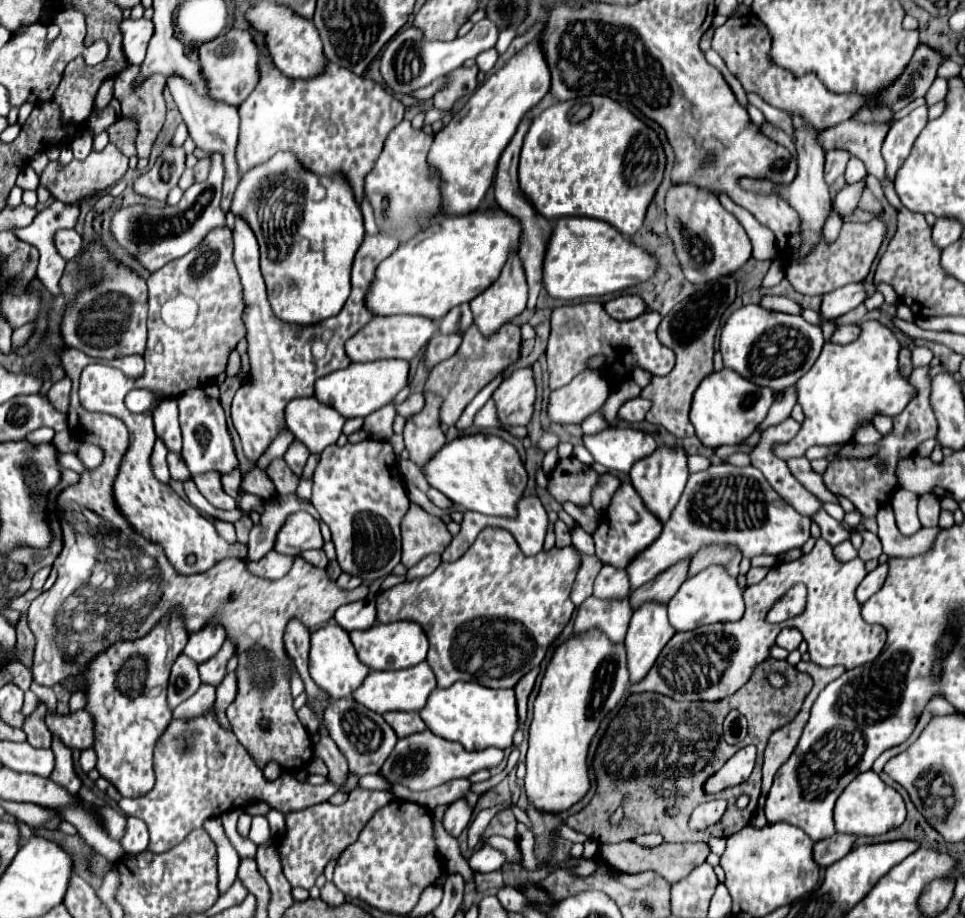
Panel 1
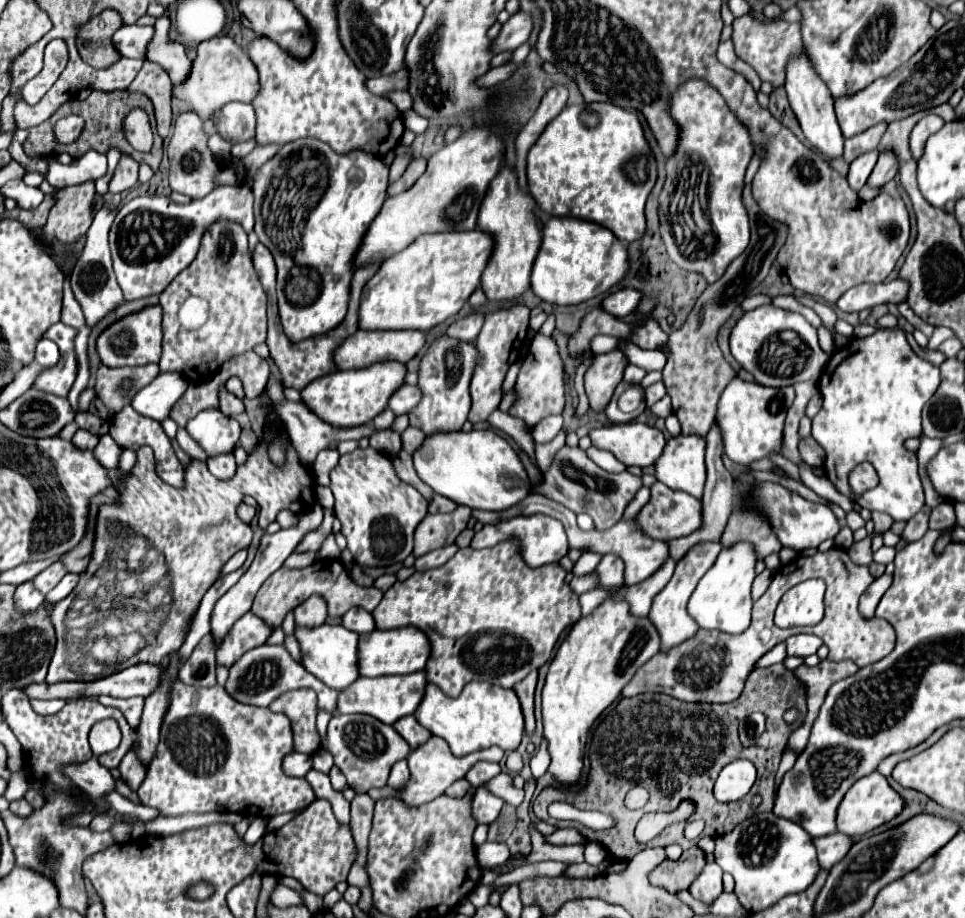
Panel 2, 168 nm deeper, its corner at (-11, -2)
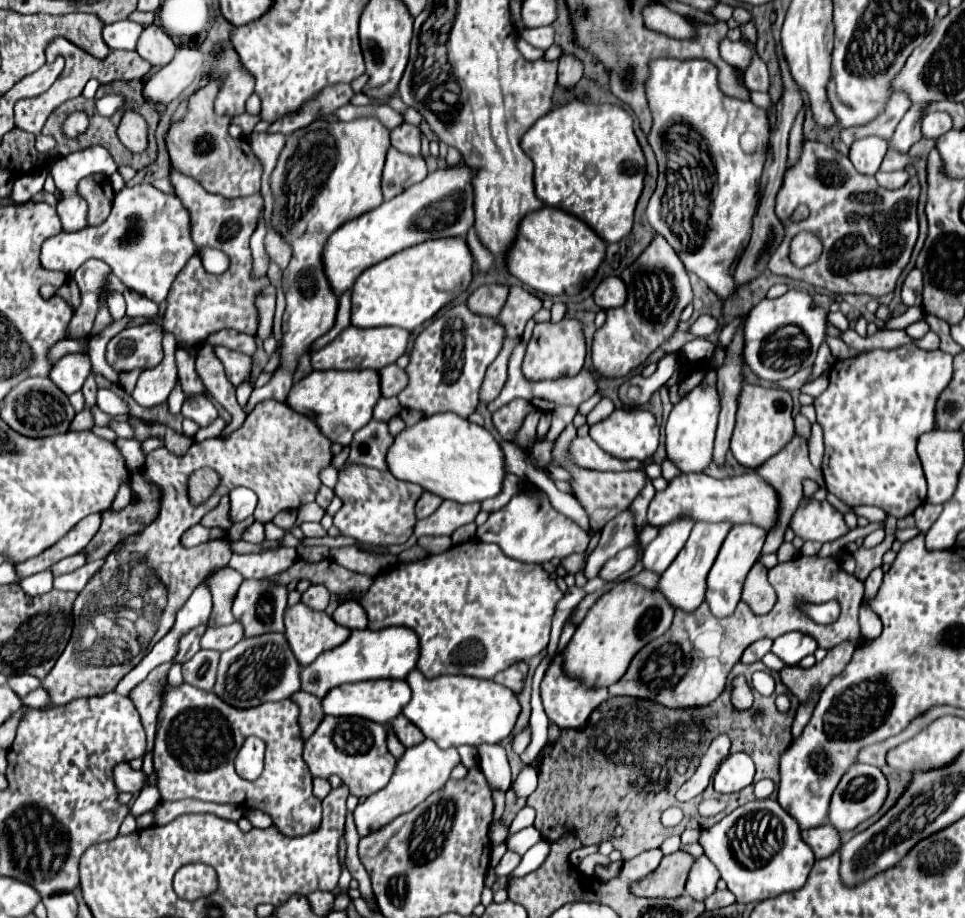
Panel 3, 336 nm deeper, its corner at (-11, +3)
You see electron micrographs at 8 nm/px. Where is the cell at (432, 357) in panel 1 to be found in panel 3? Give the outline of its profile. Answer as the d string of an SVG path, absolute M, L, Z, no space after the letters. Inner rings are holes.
M488 284L488 286L480 286L466 302L468 310L472 310L472 314L476 316L498 316L498 312L502 310L504 302L508 296L508 286L498 286L498 284Z

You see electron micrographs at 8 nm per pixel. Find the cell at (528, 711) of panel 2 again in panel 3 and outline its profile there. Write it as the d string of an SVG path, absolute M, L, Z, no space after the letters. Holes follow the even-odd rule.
M516 662L516 664L510 666L508 670L504 670L502 674L496 674L496 676L494 676L494 682L504 684L504 686L508 686L510 690L514 690L514 692L520 694L522 688L524 688L526 676L528 676L528 664L526 664L526 662Z

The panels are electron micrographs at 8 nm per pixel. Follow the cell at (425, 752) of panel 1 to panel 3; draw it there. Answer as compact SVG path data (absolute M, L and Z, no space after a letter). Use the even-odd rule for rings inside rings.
M424 740L422 744L416 744L412 748L408 748L404 752L404 756L398 760L396 770L390 778L390 782L376 794L368 796L366 802L358 804L354 810L354 822L358 828L360 836L366 836L370 830L378 830L380 826L392 822L396 816L410 812L412 808L416 808L418 804L422 804L430 794L434 794L436 790L440 790L448 778L450 772L460 764L460 754L456 748L448 748L448 750L440 750L436 746L436 742L432 740Z

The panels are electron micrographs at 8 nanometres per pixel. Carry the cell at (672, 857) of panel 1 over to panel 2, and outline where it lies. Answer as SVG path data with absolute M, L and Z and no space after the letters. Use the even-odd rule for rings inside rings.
M690 847L682 853L678 861L666 859L650 873L650 885L662 887L668 893L676 895L690 887L690 883L700 875L702 867L706 865L704 853L698 847Z

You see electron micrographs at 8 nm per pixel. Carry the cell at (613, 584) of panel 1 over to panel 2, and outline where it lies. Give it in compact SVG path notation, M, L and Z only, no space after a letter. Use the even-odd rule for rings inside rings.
M602 555L598 567L594 569L594 573L598 575L600 585L604 587L612 587L612 585L622 585L624 583L624 563L618 555Z

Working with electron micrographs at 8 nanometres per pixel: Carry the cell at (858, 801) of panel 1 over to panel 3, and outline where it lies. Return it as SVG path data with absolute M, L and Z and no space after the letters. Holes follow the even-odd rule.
M854 764L844 778L840 780L832 802L830 802L830 824L838 830L838 832L846 832L846 830L854 830L858 824L862 824L864 820L868 820L870 816L874 816L882 804L888 798L888 780L884 778L884 774L876 768L876 766L868 766L868 764Z

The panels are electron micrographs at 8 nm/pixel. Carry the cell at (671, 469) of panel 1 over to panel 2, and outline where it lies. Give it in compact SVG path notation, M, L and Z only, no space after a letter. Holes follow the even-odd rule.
M680 433L676 437L670 437L660 459L654 465L658 481L700 497L706 481L704 449L706 439L700 435Z

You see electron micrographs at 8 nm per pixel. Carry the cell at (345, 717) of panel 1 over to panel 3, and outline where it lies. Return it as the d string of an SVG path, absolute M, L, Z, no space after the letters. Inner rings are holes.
M328 718L320 722L316 732L308 738L304 750L304 762L308 764L312 776L328 778L336 774L350 788L354 796L370 796L382 790L390 776L394 774L396 758L386 748L388 742L388 726L380 726L378 722L368 722L364 718Z

